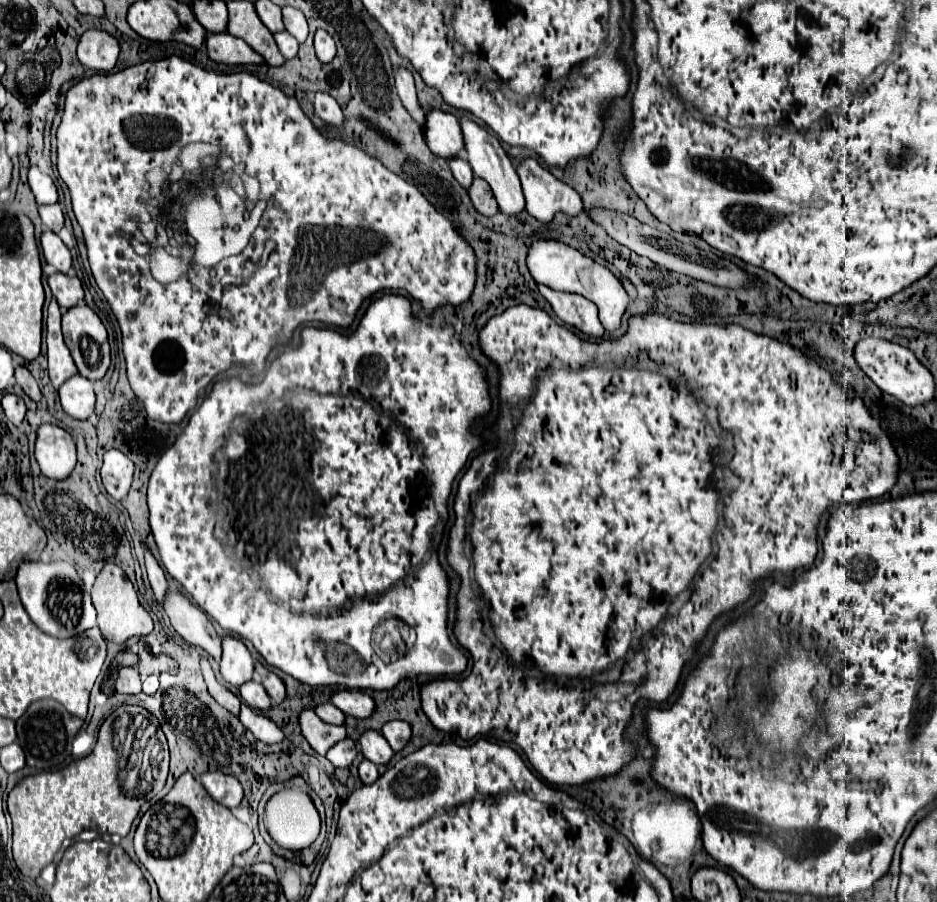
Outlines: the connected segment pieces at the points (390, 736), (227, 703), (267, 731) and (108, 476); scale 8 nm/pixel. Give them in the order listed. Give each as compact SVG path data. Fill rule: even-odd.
M388 721L382 727L382 735L386 737L386 741L390 743L390 747L394 751L400 751L412 737L412 729L406 721Z
M202 659L202 673L204 673L204 679L206 679L206 685L208 685L210 695L212 695L224 709L228 709L232 715L238 715L238 711L240 711L240 699L238 699L234 693L230 693L224 685L220 685L220 683L216 681L214 671L212 671L212 667L210 667L210 663L208 663L206 659Z
M242 703L242 711L240 711L240 721L242 725L262 743L266 745L274 745L274 743L280 743L284 739L284 733L282 729L270 721L268 717L256 713L254 709L250 709L246 703Z
M110 449L104 453L104 465L100 469L100 475L102 475L102 485L108 491L108 495L120 501L122 497L126 497L130 489L132 475L134 475L134 463L126 459L122 451Z

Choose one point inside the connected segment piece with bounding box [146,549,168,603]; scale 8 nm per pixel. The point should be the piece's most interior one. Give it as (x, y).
(157, 578)

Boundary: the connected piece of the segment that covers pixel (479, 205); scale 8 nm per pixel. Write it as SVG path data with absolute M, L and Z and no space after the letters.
M474 179L474 183L468 189L468 193L470 193L472 205L474 205L474 209L478 213L482 213L486 217L492 217L498 211L498 205L494 203L494 195L492 195L490 187L482 179Z

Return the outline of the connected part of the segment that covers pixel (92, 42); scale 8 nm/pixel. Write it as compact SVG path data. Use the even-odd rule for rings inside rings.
M86 31L78 43L78 59L94 71L112 71L120 53L118 41L106 31Z

